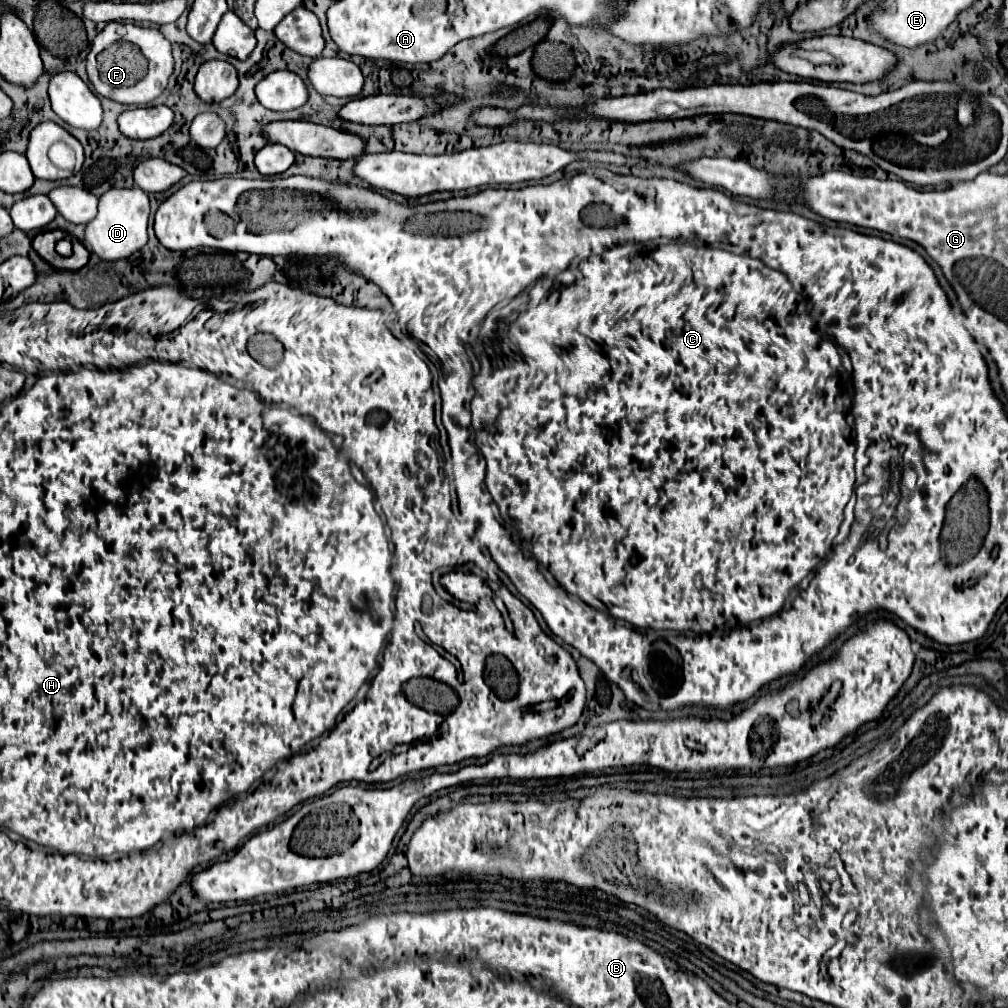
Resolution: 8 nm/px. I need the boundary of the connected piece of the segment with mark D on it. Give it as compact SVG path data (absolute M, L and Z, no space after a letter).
M110 188L104 196L100 196L98 216L88 222L84 246L98 254L102 260L122 260L132 252L140 250L148 242L148 216L150 216L150 200L148 192L142 188Z

